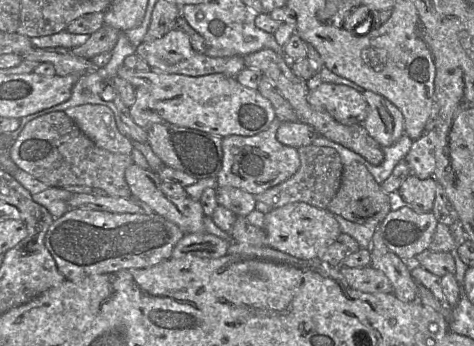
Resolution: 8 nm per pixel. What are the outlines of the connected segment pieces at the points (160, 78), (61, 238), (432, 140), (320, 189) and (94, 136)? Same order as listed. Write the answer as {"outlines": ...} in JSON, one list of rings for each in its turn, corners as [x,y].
{"outlines":[[[[122,65],[120,77],[133,87],[144,87],[150,96],[150,107],[168,123],[201,130],[216,136],[254,136],[269,128],[276,118],[271,102],[258,89],[241,85],[236,78],[221,73],[204,76],[168,74],[150,69],[133,70]]],[[[70,209],[54,219],[46,236],[45,246],[67,280],[112,273],[125,269],[148,268],[172,257],[175,245],[185,233],[173,222],[152,214],[111,213]]],[[[430,130],[412,142],[410,150],[405,157],[411,174],[420,179],[434,177],[437,141],[438,133],[436,130]]],[[[314,144],[301,146],[297,150],[300,167],[296,173],[286,181],[255,195],[256,201],[264,202],[272,209],[294,202],[305,202],[321,209],[327,209],[341,185],[343,164],[339,153],[334,148]]],[[[83,104],[67,108],[65,114],[99,148],[117,154],[131,154],[132,140],[117,128],[111,109],[101,104]]]]}

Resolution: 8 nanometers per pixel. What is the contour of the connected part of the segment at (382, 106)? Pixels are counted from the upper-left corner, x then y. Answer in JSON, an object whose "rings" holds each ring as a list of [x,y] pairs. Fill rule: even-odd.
{"rings":[[[364,90],[361,94],[368,103],[368,115],[362,126],[381,147],[393,145],[405,133],[401,111],[372,91]]]}

